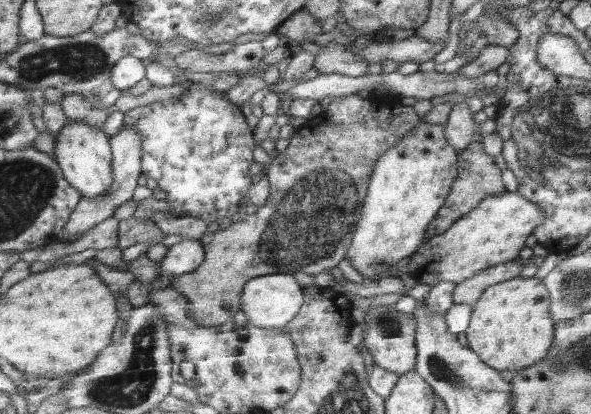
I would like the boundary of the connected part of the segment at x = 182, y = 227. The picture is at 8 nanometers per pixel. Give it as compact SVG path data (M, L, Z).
M160 211L152 214L150 219L156 222L164 234L179 235L186 240L201 240L208 232L208 223L196 217L172 216L167 212Z

